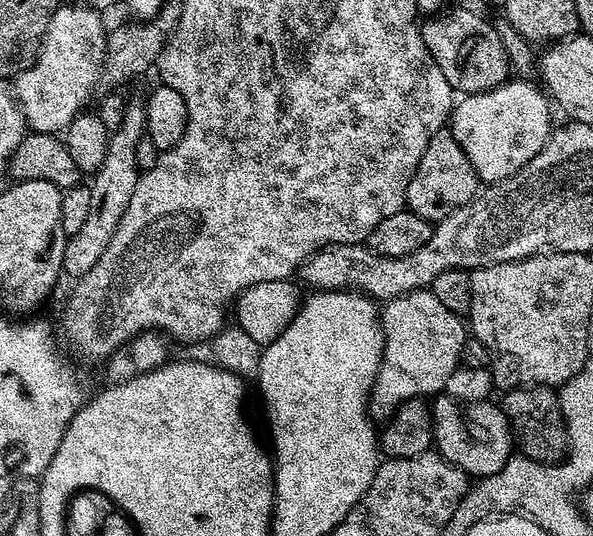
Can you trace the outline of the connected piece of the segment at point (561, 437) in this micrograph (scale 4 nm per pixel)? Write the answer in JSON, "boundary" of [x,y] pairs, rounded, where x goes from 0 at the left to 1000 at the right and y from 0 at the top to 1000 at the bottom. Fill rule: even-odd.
{"boundary":[[[892,718],[875,726],[858,726],[848,741],[847,761],[867,817],[868,836],[897,860],[914,860],[921,868],[949,860],[961,832],[943,731],[921,718]]]}

